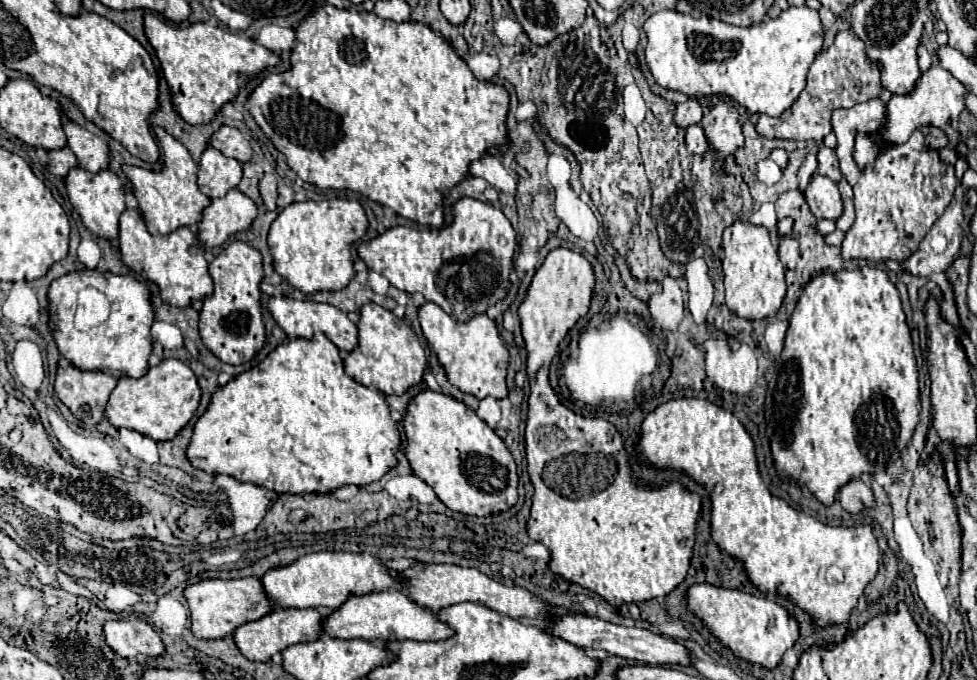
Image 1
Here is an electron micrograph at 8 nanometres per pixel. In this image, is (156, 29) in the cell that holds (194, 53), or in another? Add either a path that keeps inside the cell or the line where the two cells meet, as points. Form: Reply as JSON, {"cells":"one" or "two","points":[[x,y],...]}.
{"cells":"one","points":[[186,54],[170,41]]}

